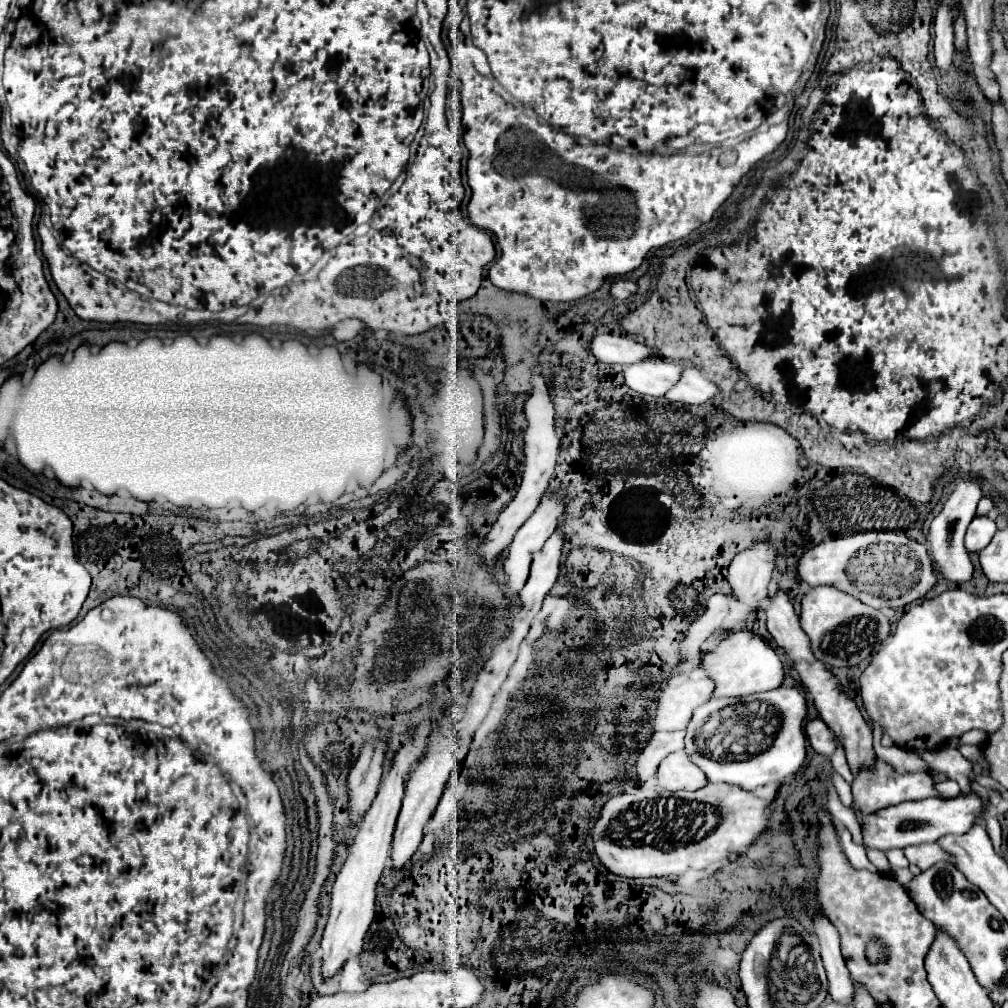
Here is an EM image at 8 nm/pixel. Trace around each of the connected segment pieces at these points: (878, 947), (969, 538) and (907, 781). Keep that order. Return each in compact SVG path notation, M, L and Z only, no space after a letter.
M870 940L868 946L866 946L866 958L868 962L872 964L880 964L888 958L888 952L886 952L886 946L880 942L880 940Z
M988 516L974 518L972 524L968 526L968 532L966 532L966 540L964 540L966 550L968 552L980 552L984 546L988 546L994 532L996 532L994 520L990 520Z
M876 760L872 766L868 768L860 768L854 774L854 782L852 782L852 808L860 810L862 814L872 814L880 808L892 806L892 804L900 804L906 800L924 800L924 798L944 798L940 792L936 792L934 788L934 780L930 776L930 772L896 772L894 766L890 766L884 760Z

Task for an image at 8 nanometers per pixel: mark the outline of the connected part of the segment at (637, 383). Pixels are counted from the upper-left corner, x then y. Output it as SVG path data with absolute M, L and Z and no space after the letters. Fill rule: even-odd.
M650 358L624 366L624 382L634 392L648 396L662 396L676 378L680 378L678 364L662 358Z

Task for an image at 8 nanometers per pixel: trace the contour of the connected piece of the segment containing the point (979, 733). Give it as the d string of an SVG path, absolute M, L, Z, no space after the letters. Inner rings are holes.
M970 730L970 732L962 734L960 742L962 744L982 744L986 738L988 738L988 732L984 732L984 730Z

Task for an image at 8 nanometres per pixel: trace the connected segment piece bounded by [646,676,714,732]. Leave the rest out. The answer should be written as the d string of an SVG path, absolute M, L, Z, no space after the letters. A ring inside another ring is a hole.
M694 678L676 688L664 688L658 698L658 706L654 708L654 716L646 722L650 732L672 732L684 730L688 724L688 716L692 710L712 696L712 680Z

